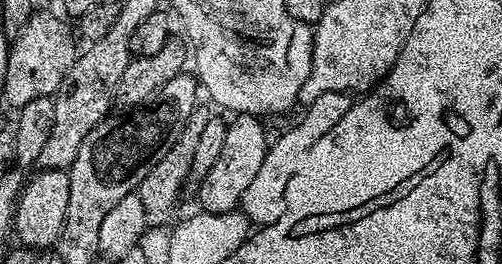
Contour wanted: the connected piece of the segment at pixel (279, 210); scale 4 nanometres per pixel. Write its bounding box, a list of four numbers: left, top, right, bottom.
[240,91,351,226]

